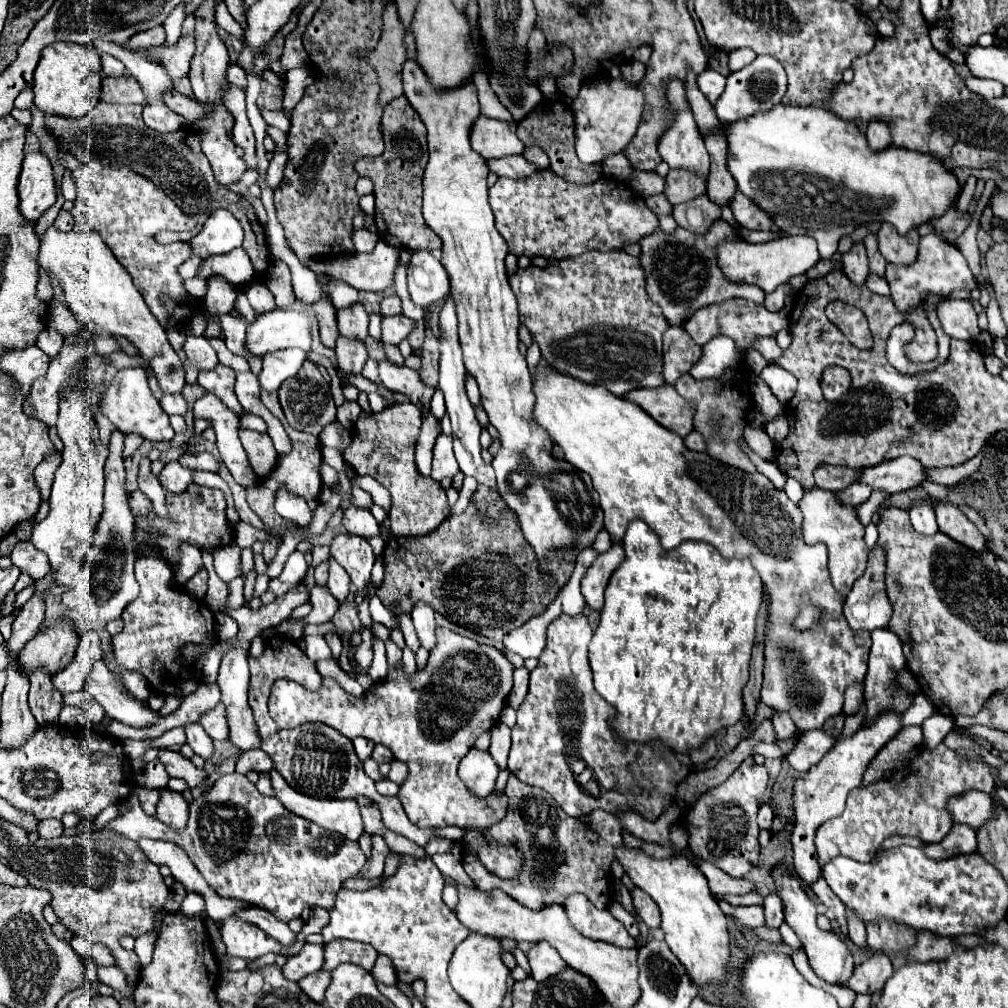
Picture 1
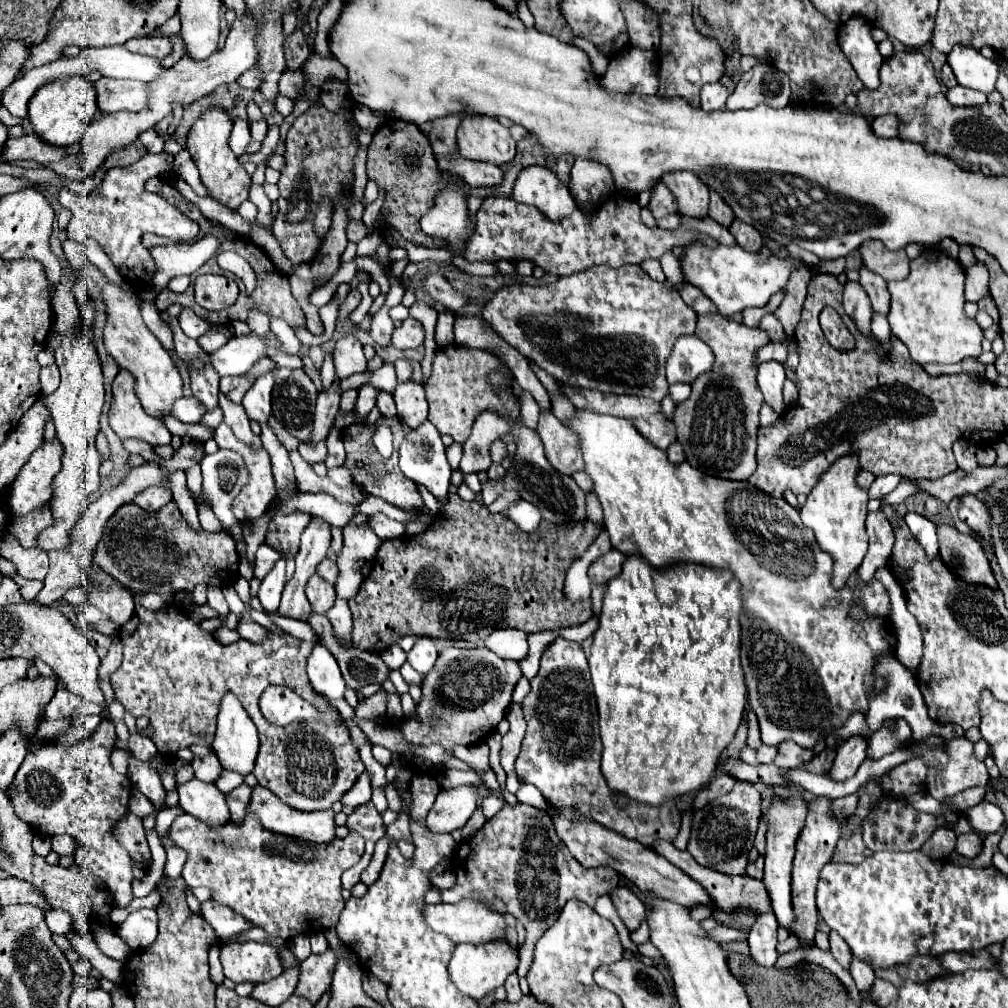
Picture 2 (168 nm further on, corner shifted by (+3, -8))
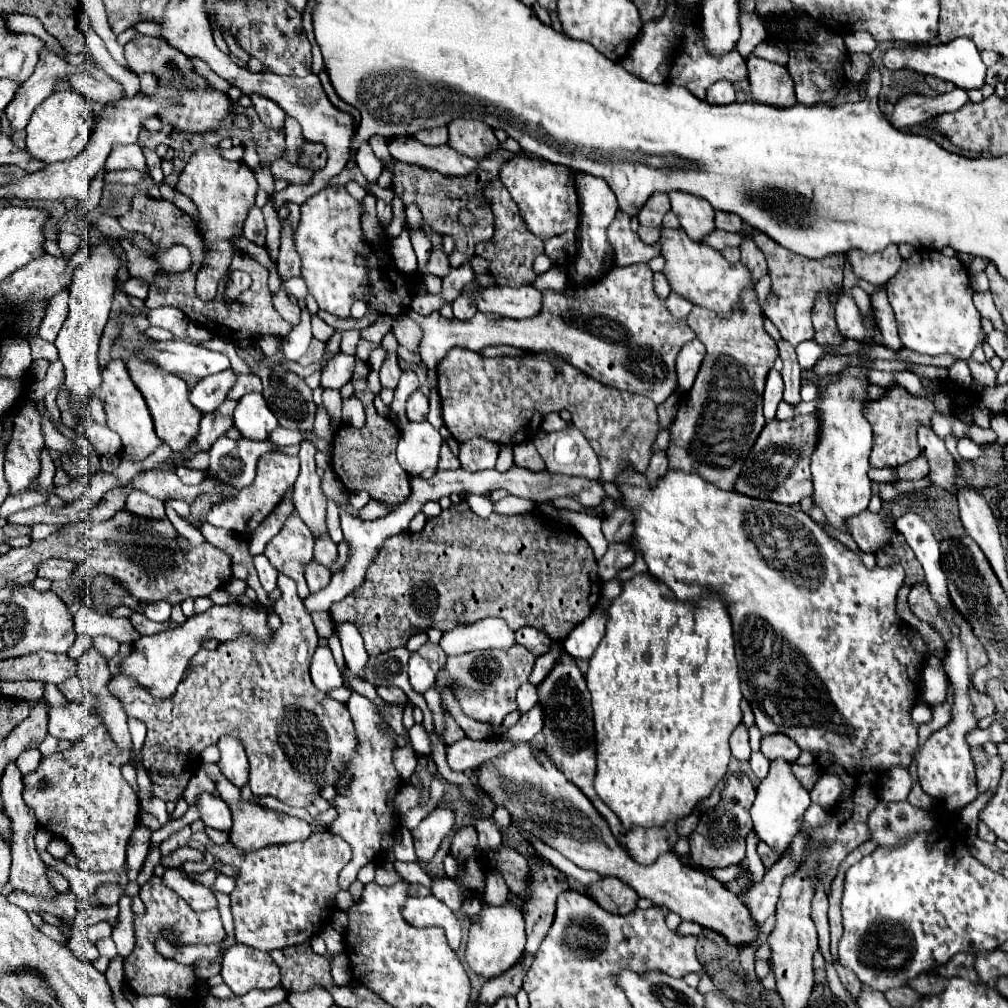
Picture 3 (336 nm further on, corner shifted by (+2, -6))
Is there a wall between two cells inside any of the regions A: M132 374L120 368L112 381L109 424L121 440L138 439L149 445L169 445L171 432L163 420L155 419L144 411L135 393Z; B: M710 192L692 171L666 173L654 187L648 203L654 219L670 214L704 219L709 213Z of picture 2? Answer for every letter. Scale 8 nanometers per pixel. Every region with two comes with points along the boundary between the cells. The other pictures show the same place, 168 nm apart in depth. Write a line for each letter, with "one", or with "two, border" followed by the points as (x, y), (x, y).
A: one
B: two, border (661, 180), (675, 199), (677, 214)

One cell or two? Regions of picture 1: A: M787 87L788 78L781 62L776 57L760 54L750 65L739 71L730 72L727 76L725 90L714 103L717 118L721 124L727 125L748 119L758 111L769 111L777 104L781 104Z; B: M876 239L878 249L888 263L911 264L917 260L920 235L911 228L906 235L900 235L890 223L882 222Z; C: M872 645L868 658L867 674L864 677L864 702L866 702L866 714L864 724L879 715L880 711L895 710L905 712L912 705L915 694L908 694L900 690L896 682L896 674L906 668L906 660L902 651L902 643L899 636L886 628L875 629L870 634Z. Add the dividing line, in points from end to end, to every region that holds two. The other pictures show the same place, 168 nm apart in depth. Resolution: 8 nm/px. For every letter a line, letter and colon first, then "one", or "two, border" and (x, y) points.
A: one
B: one
C: one

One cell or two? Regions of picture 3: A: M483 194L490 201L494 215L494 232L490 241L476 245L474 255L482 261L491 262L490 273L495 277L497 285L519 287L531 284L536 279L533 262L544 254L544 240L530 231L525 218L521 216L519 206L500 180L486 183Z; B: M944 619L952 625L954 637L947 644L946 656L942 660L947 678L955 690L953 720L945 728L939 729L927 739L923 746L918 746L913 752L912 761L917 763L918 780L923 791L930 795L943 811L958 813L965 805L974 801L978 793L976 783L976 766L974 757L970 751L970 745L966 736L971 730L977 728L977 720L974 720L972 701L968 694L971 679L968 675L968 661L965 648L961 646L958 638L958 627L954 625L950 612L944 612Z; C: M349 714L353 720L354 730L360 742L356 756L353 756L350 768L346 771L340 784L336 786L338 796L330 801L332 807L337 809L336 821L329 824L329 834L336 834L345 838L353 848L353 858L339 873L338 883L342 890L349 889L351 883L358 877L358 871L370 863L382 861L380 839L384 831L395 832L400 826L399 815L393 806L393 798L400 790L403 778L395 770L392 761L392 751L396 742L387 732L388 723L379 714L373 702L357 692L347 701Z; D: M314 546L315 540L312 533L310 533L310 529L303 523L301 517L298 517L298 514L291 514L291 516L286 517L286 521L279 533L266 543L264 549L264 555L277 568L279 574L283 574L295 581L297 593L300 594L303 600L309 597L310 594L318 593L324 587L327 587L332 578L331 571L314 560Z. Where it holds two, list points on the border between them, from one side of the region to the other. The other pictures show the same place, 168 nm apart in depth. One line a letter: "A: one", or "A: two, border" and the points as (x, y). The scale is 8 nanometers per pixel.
A: one
B: one
C: one
D: two, border (313, 560), (304, 567), (304, 578), (310, 593)

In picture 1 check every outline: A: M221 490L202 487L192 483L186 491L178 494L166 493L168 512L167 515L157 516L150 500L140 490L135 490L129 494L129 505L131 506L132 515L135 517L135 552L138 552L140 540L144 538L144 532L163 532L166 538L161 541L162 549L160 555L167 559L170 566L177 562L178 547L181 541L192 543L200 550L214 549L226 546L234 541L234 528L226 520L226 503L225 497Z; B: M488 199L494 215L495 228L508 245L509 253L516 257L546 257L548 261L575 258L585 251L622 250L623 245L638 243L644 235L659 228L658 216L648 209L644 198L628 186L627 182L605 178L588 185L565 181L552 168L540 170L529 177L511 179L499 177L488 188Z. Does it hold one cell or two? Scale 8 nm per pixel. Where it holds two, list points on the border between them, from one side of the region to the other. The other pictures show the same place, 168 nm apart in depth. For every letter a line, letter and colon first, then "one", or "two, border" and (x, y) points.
A: one
B: one

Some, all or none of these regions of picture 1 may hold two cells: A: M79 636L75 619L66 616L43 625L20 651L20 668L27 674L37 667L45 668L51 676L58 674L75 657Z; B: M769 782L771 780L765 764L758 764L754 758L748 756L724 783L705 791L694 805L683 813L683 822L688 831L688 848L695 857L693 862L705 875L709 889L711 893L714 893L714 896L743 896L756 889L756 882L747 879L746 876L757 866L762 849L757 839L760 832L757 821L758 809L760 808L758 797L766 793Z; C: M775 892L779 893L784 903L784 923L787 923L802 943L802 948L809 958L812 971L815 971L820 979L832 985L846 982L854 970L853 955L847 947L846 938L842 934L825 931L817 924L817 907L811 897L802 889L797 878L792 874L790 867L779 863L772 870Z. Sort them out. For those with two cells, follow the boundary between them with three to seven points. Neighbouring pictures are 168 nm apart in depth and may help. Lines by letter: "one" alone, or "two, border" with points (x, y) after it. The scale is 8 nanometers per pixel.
A: one
B: two, border (695, 857), (698, 855), (712, 862), (732, 877), (745, 878)
C: one

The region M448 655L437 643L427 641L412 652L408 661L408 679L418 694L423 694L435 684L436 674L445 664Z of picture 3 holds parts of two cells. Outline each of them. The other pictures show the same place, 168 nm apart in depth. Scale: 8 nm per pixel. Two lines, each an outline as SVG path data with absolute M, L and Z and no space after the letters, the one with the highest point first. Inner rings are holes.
M427 641L415 652L419 653L423 659L426 659L436 674L441 669L442 665L445 664L448 657L448 655L442 650L442 647L437 643L434 644L430 641Z
M412 652L408 661L408 679L418 694L423 694L435 684L436 673L430 664L416 652Z

